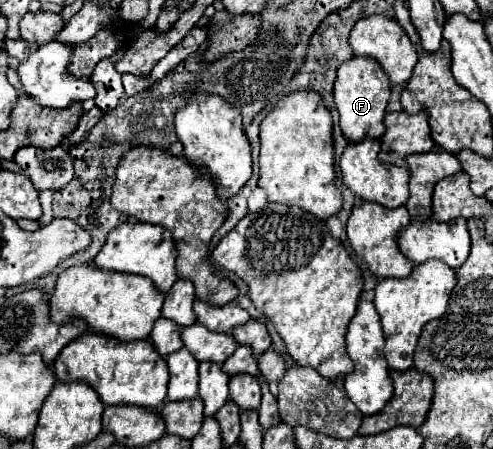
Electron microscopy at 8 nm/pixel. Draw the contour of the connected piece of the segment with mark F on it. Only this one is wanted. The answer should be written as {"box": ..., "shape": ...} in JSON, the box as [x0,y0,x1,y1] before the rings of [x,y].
{"box":[335,57,391,141],"shape":[[[351,57],[337,69],[337,81],[335,81],[335,105],[339,111],[339,125],[343,129],[343,135],[349,141],[361,141],[365,137],[379,139],[385,133],[383,117],[385,107],[391,95],[391,87],[387,81],[387,73],[383,73],[383,67],[375,63],[371,57]]]}

